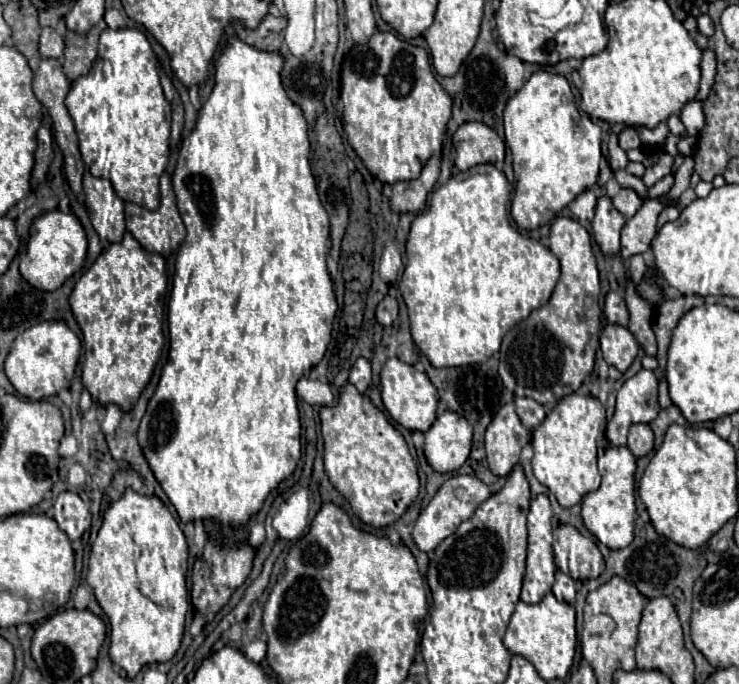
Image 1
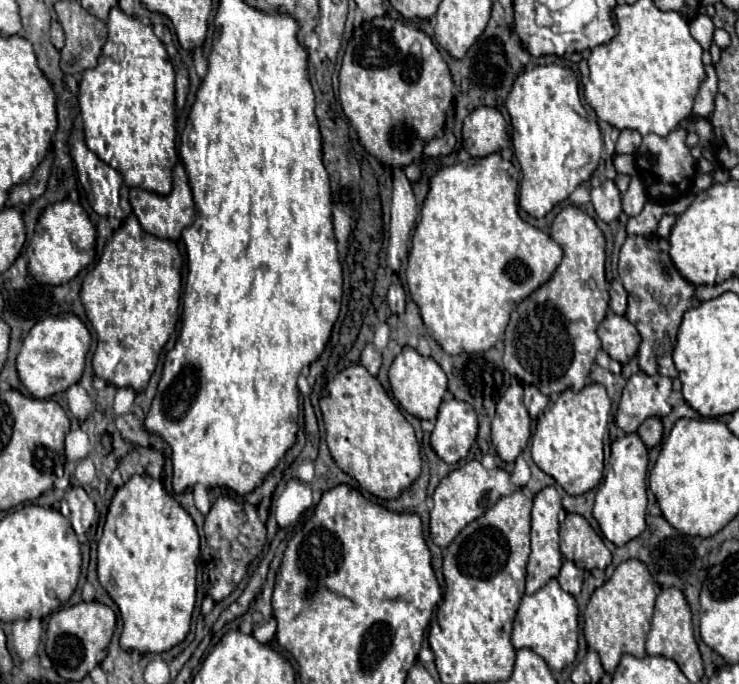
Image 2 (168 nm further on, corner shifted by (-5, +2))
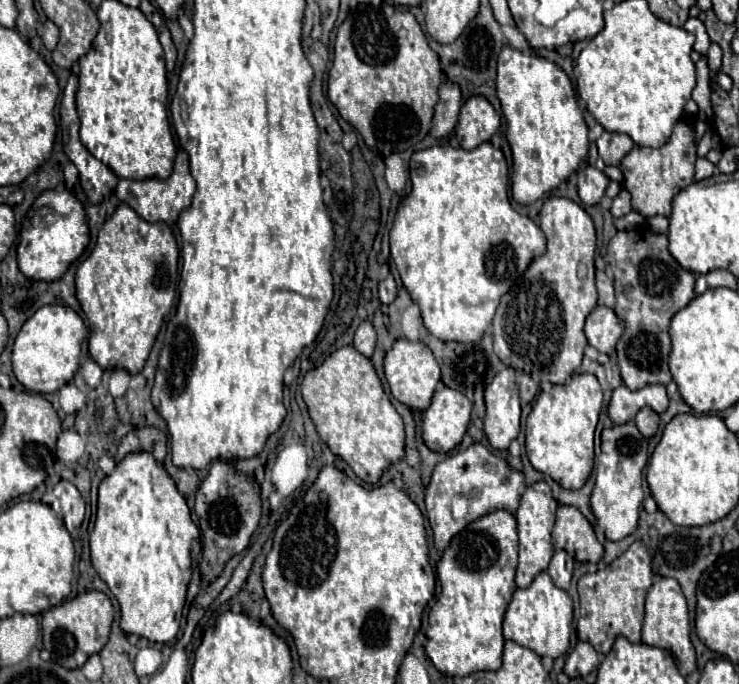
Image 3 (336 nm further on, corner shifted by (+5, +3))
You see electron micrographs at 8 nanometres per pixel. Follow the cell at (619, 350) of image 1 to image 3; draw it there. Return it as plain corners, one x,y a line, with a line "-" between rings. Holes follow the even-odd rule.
597,305
585,321
585,335
589,345
597,351
611,355
615,351
617,341
625,331
625,323
613,313
613,309

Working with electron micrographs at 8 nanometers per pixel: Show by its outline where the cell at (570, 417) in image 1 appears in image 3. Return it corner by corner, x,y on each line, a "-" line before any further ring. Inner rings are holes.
583,373
565,385
541,391
525,425
525,449
531,465
563,489
581,489
593,469
593,433
601,413
603,393
595,375

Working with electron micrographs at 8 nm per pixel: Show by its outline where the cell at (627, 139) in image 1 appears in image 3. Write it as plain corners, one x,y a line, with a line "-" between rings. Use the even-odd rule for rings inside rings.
603,131
603,135
597,139
597,147
599,147
599,157
605,161
605,165
617,165
631,151
633,141
629,135

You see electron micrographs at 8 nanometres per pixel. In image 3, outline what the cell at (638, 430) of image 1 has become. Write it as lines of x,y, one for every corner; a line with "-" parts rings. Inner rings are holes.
645,407
645,409
641,409
641,411
637,413
635,425
637,425
637,429
641,431
641,435
643,435
645,439
651,439
651,437
655,435
655,431
657,431
659,415
657,415
655,411
649,411
649,409

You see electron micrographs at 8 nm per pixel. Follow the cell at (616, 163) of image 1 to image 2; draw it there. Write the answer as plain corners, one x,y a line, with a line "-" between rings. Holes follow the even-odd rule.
627,154
615,156
615,158
613,158
613,164
615,164
615,170
617,170
619,174
627,174
627,176
633,176
633,174
635,174
633,156
627,156

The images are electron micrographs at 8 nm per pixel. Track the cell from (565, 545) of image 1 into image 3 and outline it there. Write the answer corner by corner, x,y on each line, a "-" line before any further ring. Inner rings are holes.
561,505
557,509
551,539
555,549
567,551
581,563
599,563
603,559
603,545
597,541
591,523
575,507

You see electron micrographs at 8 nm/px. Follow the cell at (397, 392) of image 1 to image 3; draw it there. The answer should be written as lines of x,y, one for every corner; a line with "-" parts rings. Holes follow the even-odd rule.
397,339
391,347
391,351
385,355
383,369
385,369
385,377
389,383
391,395
397,401
407,405
409,409
419,409
419,411
425,411
429,407
435,385
441,379
441,373
439,373
439,365
427,345
411,343
407,339

